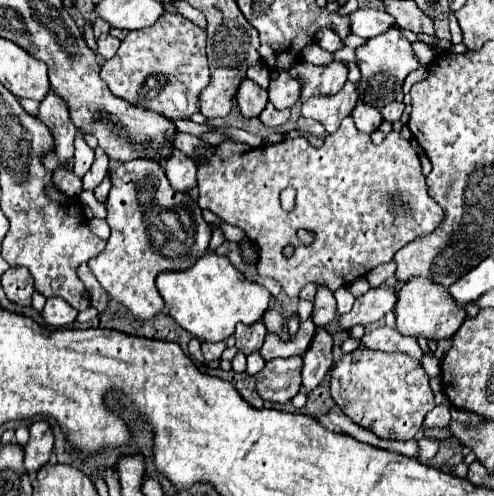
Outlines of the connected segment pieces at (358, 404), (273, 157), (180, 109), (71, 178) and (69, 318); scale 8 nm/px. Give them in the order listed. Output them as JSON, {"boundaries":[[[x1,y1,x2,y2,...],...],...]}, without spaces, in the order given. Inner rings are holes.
{"boundaries":[[[360,347,352,353,342,355,340,361,332,367,332,381,330,393,334,403,360,427,376,433,380,439,414,439,416,433,422,429,424,417,434,409,434,393,428,385,428,375,420,361,408,357,406,353,384,353]],[[346,117,336,133,326,135,320,149,310,147,306,137,298,137,276,145,262,145,258,149,250,149,242,155,232,155,226,159,212,155,204,163,198,163,196,181,200,189,200,209,208,209,224,223,246,231,250,241,262,249,258,273,280,281,282,291,288,297,298,297,306,283,324,285,330,291,350,285,354,279,360,279,380,263,392,261,398,249,416,237,430,233,444,219,440,205,428,197,426,179,422,175,414,145,402,139,396,131,388,133,380,145,374,145,370,135,360,133,354,127,352,117],[286,187,296,189,296,207,290,213,280,207,280,191],[298,229,312,231,314,241,304,245,296,235],[286,245,294,245,294,255,290,259,282,255]],[[166,11,154,25,130,31,118,53,104,61,100,77,108,89,132,105,142,105,168,119,186,119,198,111,198,97,208,85,206,31,180,13]],[[56,169,52,175,52,181,56,183,56,187,68,195,78,195,82,191,82,181,66,169]],[[58,297,46,299,46,305,42,309,44,321,52,327,66,327,76,319,76,315,78,311,72,305,68,305,64,299,58,299]]]}

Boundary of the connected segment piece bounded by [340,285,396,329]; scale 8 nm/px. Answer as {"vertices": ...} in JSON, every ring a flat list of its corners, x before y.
{"vertices":[[380,285,376,289,370,289,366,295,358,297,354,301,352,311,340,317,340,325,344,329,350,329,354,325,374,323,382,319,388,311,392,311,394,305,396,305,396,287]]}

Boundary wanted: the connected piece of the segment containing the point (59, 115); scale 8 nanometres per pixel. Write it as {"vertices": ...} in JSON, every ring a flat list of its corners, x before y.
{"vertices":[[48,93,48,97,40,103,38,119,46,119,46,127,54,135,54,152,60,161,66,161,74,155,74,139,76,139,76,127,70,119,68,107,56,93]]}

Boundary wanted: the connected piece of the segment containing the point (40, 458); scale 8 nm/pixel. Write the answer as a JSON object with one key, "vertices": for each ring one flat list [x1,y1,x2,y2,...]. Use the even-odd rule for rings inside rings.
{"vertices":[[44,419,34,421,30,425,30,439,24,447,24,451,26,451,24,467,28,469,30,475,34,475,36,469,40,469,40,465,48,463,52,447,54,447,54,431,52,431,50,423]]}

